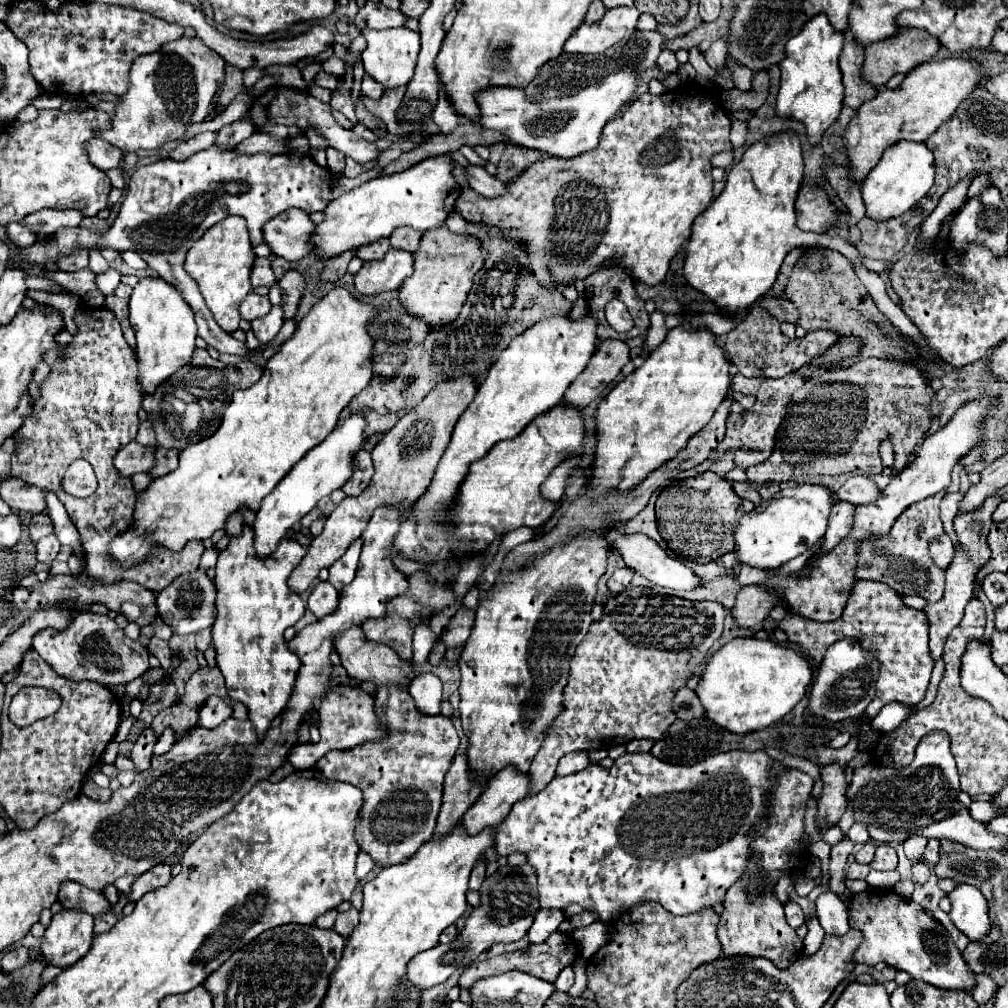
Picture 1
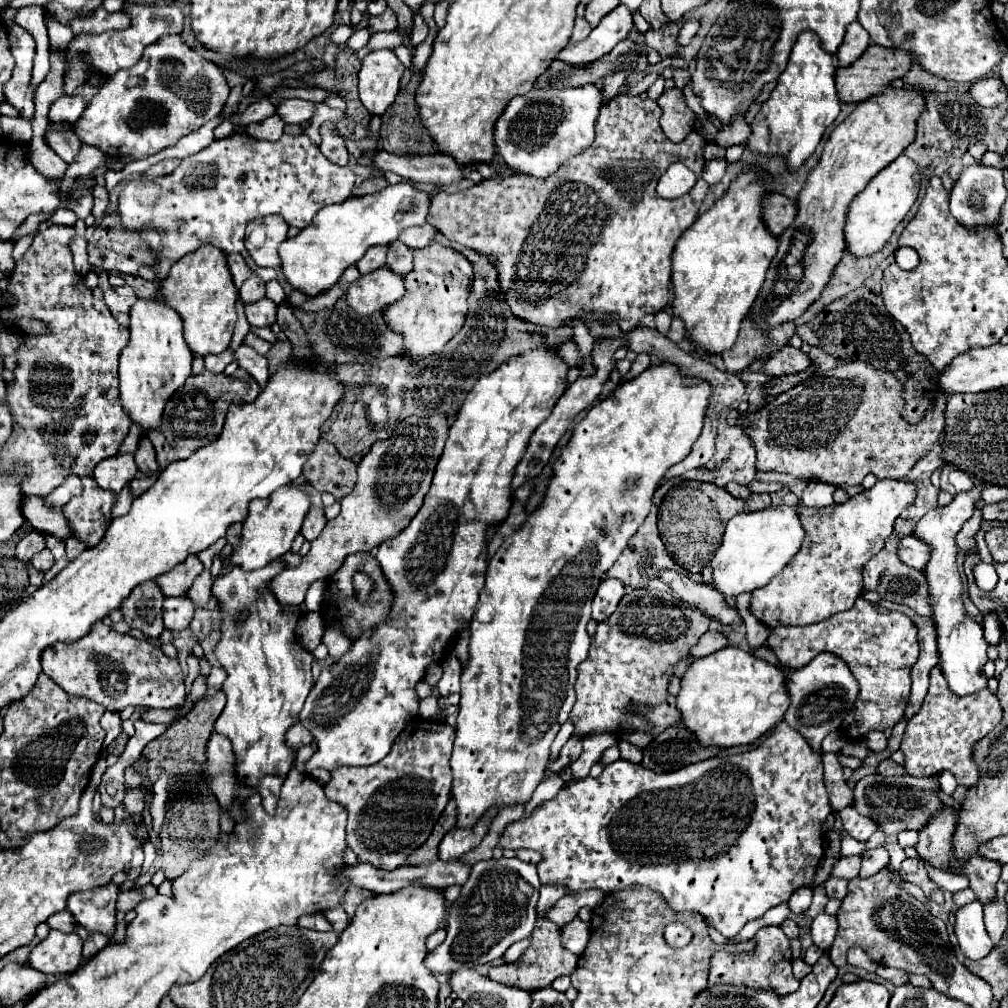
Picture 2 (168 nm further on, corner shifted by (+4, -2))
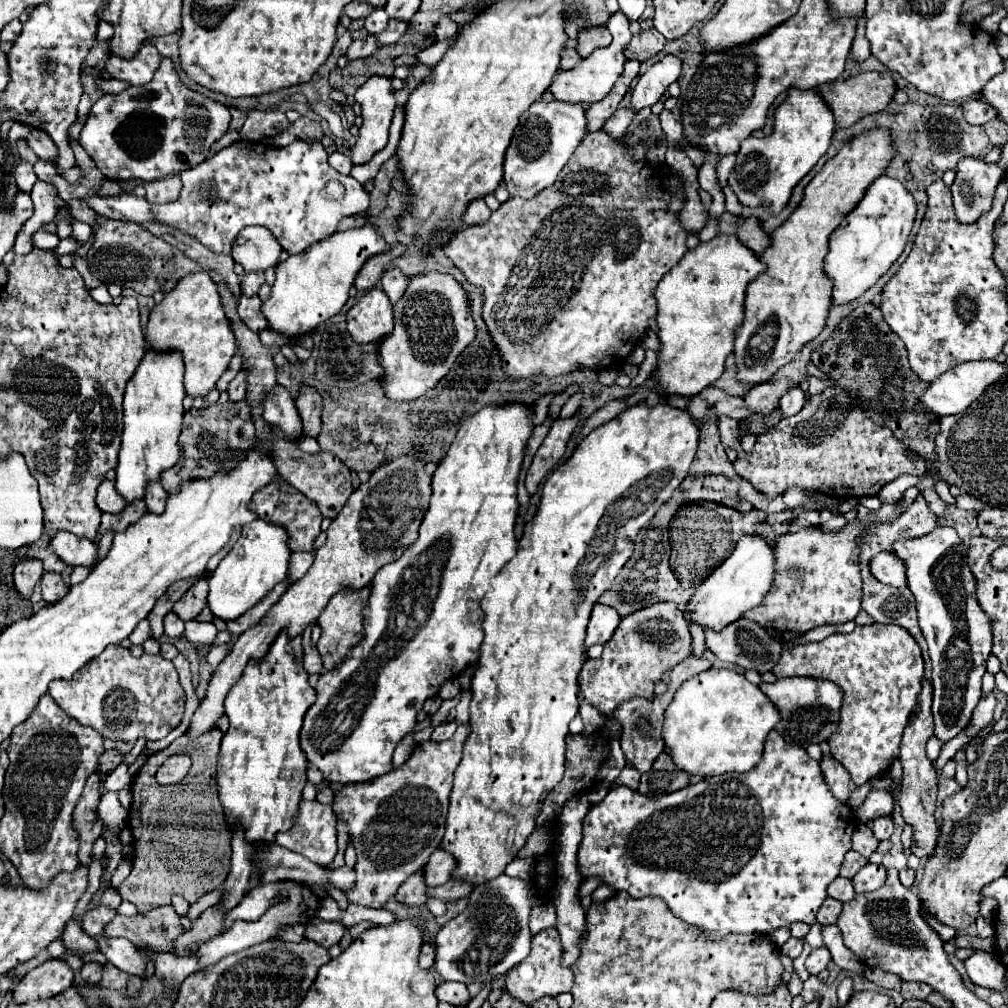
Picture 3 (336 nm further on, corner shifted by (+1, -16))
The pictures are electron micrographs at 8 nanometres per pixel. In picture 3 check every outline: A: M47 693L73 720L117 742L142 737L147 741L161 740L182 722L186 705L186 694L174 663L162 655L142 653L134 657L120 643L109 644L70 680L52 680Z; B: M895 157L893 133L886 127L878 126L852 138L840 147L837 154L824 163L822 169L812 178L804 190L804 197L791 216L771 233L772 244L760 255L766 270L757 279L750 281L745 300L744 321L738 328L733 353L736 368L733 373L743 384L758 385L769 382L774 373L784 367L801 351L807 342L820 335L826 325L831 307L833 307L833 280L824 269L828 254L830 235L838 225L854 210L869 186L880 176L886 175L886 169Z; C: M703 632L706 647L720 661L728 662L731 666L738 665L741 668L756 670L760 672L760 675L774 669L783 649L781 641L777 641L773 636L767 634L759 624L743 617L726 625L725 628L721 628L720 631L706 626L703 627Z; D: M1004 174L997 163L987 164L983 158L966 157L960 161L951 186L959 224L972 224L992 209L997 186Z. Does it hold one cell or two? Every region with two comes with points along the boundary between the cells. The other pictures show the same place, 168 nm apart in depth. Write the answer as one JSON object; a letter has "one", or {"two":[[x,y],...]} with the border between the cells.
{"A":"one","B":"one","C":"one","D":"one"}

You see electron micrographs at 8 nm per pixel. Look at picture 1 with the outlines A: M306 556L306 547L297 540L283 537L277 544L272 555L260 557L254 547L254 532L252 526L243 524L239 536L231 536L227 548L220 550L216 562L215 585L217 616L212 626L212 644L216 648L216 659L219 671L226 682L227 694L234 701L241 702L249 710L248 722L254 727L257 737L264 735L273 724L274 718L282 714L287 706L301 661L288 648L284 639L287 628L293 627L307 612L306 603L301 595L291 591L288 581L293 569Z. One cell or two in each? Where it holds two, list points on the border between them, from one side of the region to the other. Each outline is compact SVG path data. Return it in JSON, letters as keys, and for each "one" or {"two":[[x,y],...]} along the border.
{"A":"one"}

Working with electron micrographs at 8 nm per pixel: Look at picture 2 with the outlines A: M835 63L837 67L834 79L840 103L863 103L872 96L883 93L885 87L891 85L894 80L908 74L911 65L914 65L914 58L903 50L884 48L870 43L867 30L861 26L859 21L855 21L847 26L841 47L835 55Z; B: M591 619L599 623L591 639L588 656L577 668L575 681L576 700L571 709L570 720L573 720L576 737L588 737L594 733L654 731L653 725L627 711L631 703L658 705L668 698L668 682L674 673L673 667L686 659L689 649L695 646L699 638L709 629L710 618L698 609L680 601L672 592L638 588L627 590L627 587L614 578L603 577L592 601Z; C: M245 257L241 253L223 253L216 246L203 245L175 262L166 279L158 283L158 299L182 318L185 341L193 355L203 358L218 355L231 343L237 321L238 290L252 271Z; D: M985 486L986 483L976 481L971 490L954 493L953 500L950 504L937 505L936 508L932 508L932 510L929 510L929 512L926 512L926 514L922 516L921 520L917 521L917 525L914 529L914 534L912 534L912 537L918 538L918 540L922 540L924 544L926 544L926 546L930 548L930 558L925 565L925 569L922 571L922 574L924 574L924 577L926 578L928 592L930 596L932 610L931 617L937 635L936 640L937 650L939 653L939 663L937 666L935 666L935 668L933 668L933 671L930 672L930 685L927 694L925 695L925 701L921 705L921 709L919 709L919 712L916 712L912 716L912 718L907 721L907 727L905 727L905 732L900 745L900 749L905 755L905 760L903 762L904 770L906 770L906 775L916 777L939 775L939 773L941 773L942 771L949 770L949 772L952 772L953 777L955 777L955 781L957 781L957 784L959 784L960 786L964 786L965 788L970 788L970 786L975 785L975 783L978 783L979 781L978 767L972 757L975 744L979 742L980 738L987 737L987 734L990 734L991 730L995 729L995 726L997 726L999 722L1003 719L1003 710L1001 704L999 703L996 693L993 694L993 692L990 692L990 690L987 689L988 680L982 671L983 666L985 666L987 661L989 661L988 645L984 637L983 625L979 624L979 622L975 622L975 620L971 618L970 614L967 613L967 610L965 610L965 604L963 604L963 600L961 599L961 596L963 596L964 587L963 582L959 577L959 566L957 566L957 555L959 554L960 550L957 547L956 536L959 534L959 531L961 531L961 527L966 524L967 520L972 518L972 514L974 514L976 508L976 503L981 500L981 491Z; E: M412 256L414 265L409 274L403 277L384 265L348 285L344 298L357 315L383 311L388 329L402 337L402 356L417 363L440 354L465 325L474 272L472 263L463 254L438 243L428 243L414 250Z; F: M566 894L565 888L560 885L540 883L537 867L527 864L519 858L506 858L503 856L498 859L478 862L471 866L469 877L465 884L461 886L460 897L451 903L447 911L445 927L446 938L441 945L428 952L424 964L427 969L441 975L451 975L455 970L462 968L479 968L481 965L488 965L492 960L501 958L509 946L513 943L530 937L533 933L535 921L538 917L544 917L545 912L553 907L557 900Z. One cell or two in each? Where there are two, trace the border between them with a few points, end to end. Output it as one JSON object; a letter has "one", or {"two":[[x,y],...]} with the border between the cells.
{"A":{"two":[[870,43],[861,55],[849,65],[837,66]]},"B":{"two":[[627,590],[618,601],[610,616],[599,623]]},"C":{"two":[[225,253],[226,265],[232,283],[237,290]]},"D":{"two":[[938,664],[946,684],[957,695],[966,695],[977,692],[980,689],[986,689]]},"E":{"two":[[404,277],[402,282],[404,285],[403,295],[393,301],[384,311]]},"F":{"two":[[541,884],[535,906],[538,916]]}}

